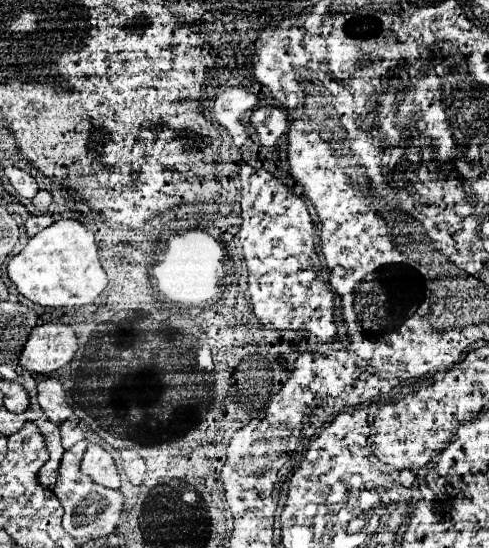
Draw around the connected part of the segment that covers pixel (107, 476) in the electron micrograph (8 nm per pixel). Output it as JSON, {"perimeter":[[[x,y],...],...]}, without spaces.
{"perimeter":[[[89,443],[85,457],[81,461],[81,471],[103,487],[119,489],[119,485],[121,485],[121,475],[117,471],[115,459],[101,445]]]}

